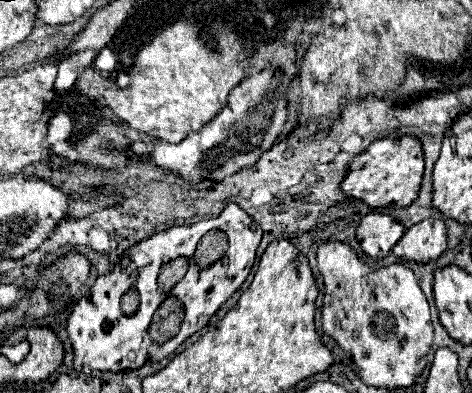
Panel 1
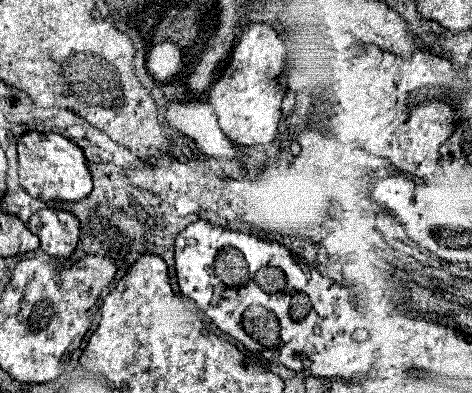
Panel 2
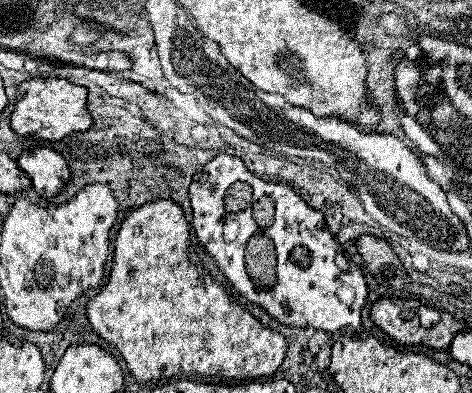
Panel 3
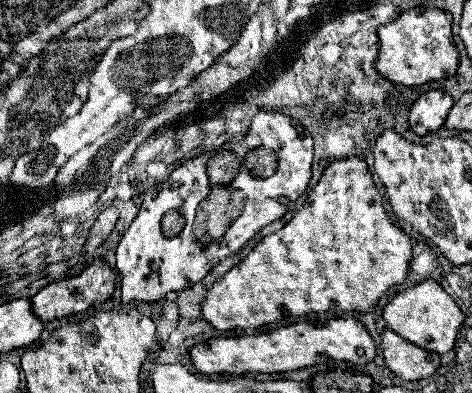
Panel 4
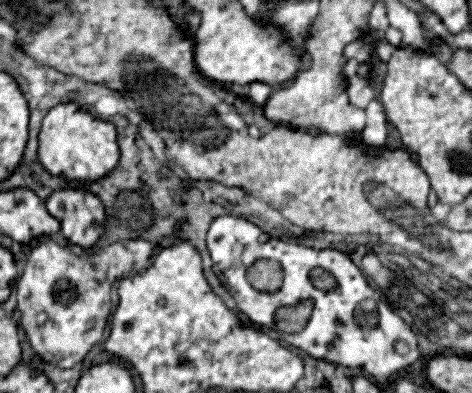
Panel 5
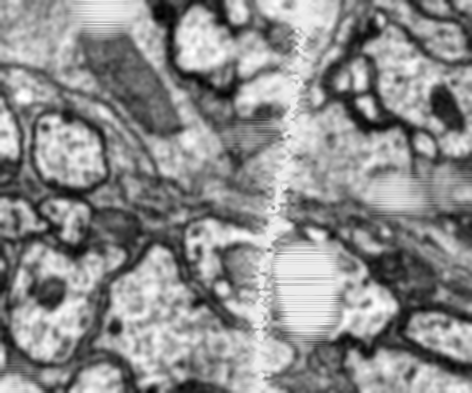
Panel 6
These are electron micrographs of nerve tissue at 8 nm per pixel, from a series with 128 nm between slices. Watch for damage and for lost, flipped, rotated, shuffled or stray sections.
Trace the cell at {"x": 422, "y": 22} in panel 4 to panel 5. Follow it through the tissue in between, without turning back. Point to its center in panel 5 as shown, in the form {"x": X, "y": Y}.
{"x": 74, "y": 146}

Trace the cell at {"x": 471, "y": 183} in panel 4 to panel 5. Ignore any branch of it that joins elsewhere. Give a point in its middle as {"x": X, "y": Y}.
{"x": 66, "y": 303}

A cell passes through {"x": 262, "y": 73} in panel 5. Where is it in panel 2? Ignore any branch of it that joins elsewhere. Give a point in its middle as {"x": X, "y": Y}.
{"x": 167, "y": 62}

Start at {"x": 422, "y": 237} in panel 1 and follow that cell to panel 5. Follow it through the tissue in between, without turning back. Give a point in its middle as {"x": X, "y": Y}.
{"x": 19, "y": 215}

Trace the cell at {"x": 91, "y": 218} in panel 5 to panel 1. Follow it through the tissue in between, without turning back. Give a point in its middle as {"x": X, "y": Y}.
{"x": 377, "y": 233}

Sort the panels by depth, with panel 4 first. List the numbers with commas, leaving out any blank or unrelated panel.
4, 3, 1, 2, 6, 5

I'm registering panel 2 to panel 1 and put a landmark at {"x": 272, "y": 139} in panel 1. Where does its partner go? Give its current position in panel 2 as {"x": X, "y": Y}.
{"x": 156, "y": 123}

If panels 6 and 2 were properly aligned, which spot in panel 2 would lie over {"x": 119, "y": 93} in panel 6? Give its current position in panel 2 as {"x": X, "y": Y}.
{"x": 98, "y": 117}

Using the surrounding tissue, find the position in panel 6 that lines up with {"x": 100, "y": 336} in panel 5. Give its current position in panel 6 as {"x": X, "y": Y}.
{"x": 88, "y": 344}

